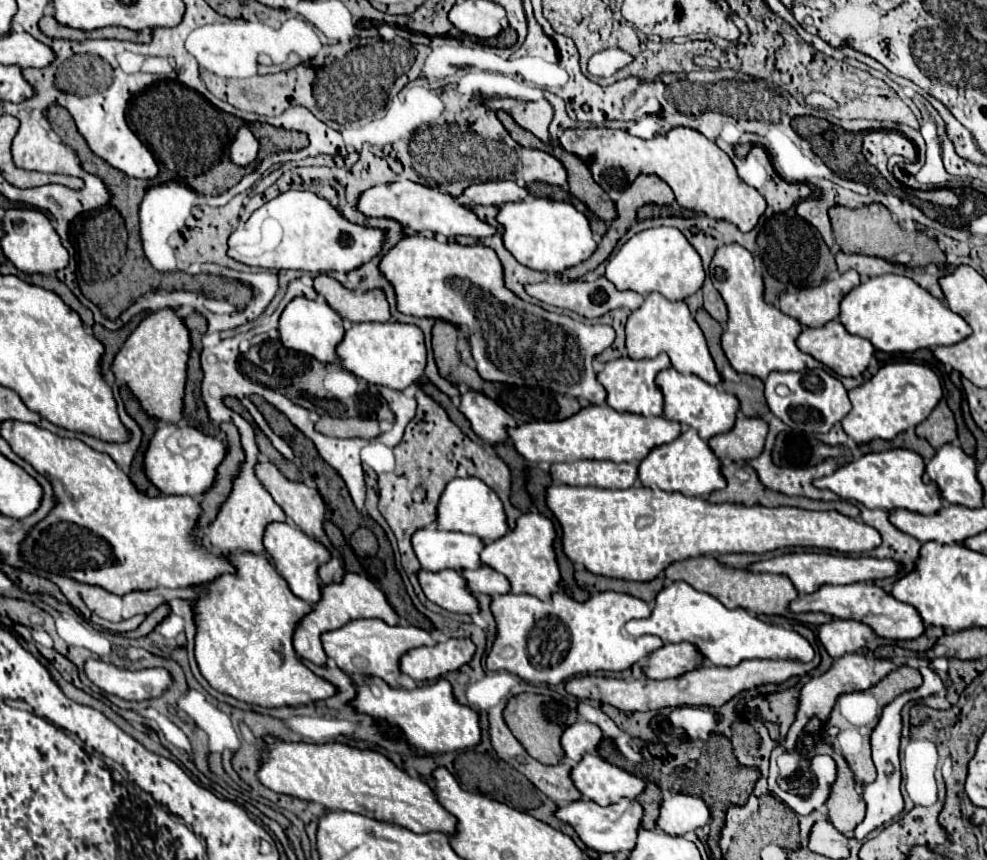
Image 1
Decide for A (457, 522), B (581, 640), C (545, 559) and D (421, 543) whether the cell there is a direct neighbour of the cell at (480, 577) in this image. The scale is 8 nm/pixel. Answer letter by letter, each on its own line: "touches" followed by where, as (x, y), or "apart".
A: apart
B: touches (501, 594)
C: touches (501, 573)
D: touches (473, 569)

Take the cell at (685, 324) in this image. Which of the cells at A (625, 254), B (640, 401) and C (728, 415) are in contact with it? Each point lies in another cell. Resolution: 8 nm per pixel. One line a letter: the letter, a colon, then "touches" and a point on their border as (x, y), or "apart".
A: touches (663, 296)
B: touches (652, 357)
C: touches (696, 376)

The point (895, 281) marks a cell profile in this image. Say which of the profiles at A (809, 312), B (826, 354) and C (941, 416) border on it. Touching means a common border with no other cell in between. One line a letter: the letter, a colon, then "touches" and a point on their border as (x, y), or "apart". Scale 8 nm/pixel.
A: touches (845, 296)
B: touches (857, 334)
C: apart

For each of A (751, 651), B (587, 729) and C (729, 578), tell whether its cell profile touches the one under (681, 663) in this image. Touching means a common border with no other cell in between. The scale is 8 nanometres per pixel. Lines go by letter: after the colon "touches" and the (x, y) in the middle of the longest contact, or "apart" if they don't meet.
A: touches (692, 644)
B: apart
C: apart

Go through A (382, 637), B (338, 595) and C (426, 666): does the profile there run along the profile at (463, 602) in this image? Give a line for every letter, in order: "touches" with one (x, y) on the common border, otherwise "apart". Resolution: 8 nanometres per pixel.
A: apart
B: apart
C: apart

